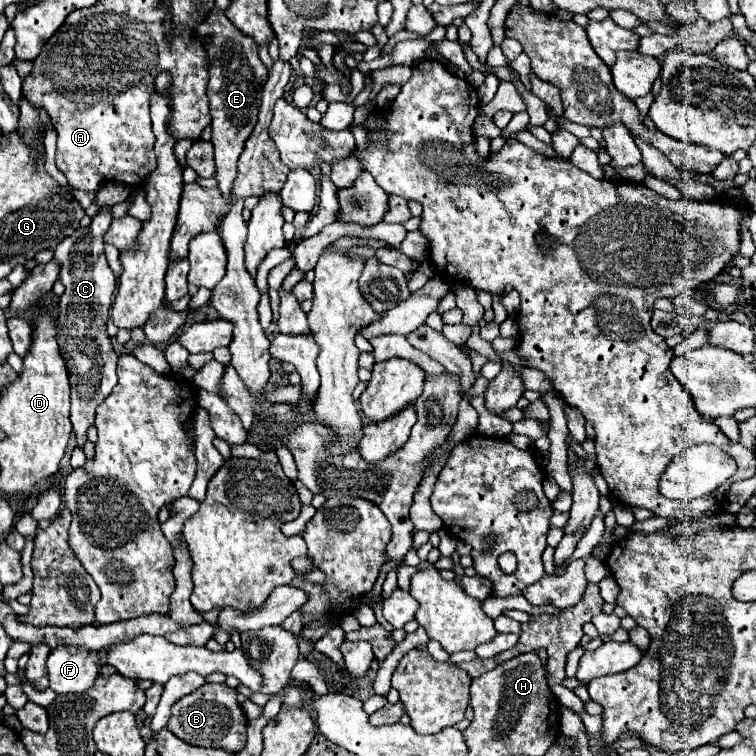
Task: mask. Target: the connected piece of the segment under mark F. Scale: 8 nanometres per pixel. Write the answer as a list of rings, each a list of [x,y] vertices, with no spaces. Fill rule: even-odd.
[[[53,648],[47,658],[47,668],[49,688],[57,694],[69,694],[89,690],[103,664],[89,660],[89,650],[85,648]]]

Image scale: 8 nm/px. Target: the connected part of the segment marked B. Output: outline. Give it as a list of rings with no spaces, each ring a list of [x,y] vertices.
[[[205,684],[203,688],[183,696],[171,706],[167,728],[183,742],[201,748],[223,748],[227,752],[241,752],[247,744],[247,718],[237,704],[237,692],[227,684]]]

